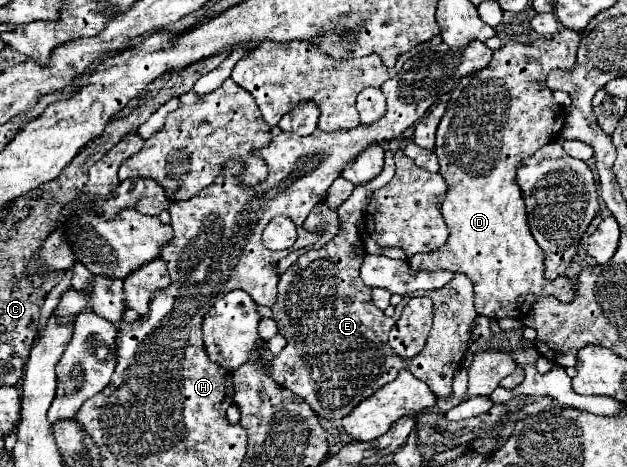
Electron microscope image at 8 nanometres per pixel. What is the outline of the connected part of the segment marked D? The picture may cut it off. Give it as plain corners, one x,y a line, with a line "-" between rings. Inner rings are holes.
562,30
552,38
538,38
534,44
506,42
502,48
494,50
490,64
482,72
474,72
460,80
462,96
450,100
446,116
442,116
436,130
436,156
440,162
440,174
448,184
446,198
442,202
442,216
450,230
446,244
430,254
420,254
410,258
410,266
416,270
454,270
464,272
474,282
474,308
478,314
488,318
522,318
530,312
532,304
548,294
564,300
574,298
574,284
566,276
554,280
544,278
544,252
530,234
526,222
526,208
522,192
516,182
516,168
520,160
532,156
538,148
554,140
562,128
560,106
552,100
552,90
544,84
546,74
554,68
572,70
576,64
580,34
574,30

